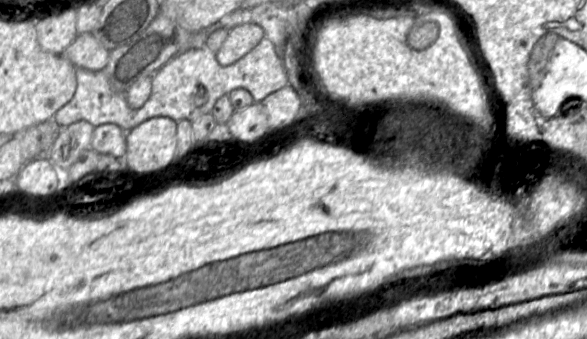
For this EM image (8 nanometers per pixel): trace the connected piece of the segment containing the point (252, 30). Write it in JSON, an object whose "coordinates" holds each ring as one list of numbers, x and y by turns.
{"coordinates":[[246,23,230,30,216,59,222,66,228,66,249,53,265,36,263,28,257,24]]}

